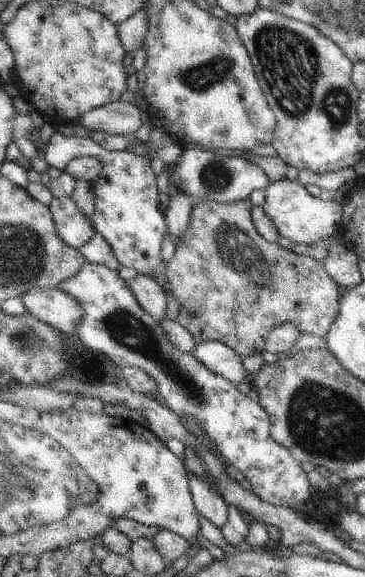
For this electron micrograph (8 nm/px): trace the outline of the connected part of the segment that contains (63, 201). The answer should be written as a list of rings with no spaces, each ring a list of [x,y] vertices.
[[[54,198],[50,203],[57,233],[70,247],[81,249],[95,233],[93,224],[84,216],[71,198]]]

